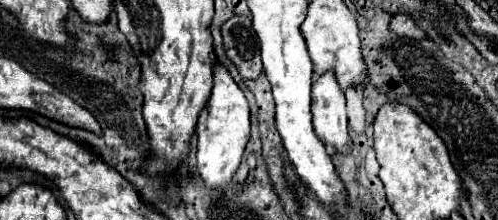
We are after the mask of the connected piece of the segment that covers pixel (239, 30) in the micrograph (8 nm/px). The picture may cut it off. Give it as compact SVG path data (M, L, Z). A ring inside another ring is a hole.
M231 17L221 27L223 45L227 57L235 63L243 79L257 79L263 73L261 51L257 43L257 33L253 31L249 17Z

